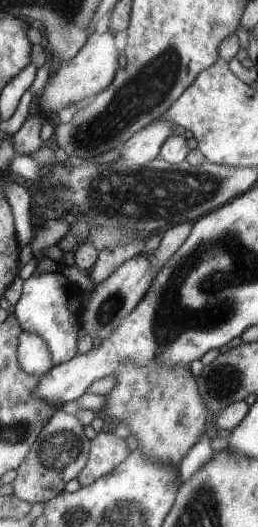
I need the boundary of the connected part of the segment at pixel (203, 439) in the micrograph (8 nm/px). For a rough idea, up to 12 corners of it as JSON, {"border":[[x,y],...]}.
{"border":[[201,436],[180,461],[180,482],[188,480],[227,449],[227,438]]}

